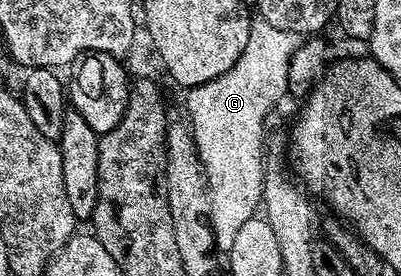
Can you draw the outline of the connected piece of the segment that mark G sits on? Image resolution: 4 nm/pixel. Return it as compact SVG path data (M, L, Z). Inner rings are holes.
M259 19L253 20L245 50L237 62L220 77L187 90L188 98L184 101L188 108L186 121L204 170L210 223L221 254L228 254L240 228L261 212L266 172L264 153L260 150L264 116L271 111L272 105L289 96L290 59L297 44L297 34L282 31Z

